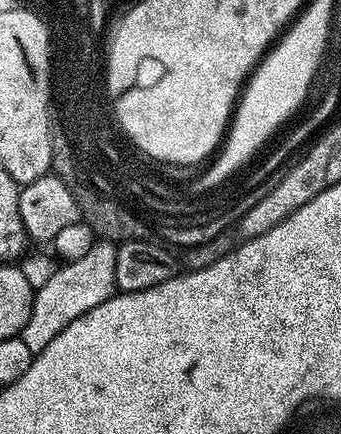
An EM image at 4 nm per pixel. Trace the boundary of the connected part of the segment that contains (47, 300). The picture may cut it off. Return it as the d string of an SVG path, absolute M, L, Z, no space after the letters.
M95 241L85 256L61 265L52 279L35 291L32 317L20 337L28 350L38 355L69 322L82 317L93 306L98 306L115 293L116 252L117 247L113 243Z

